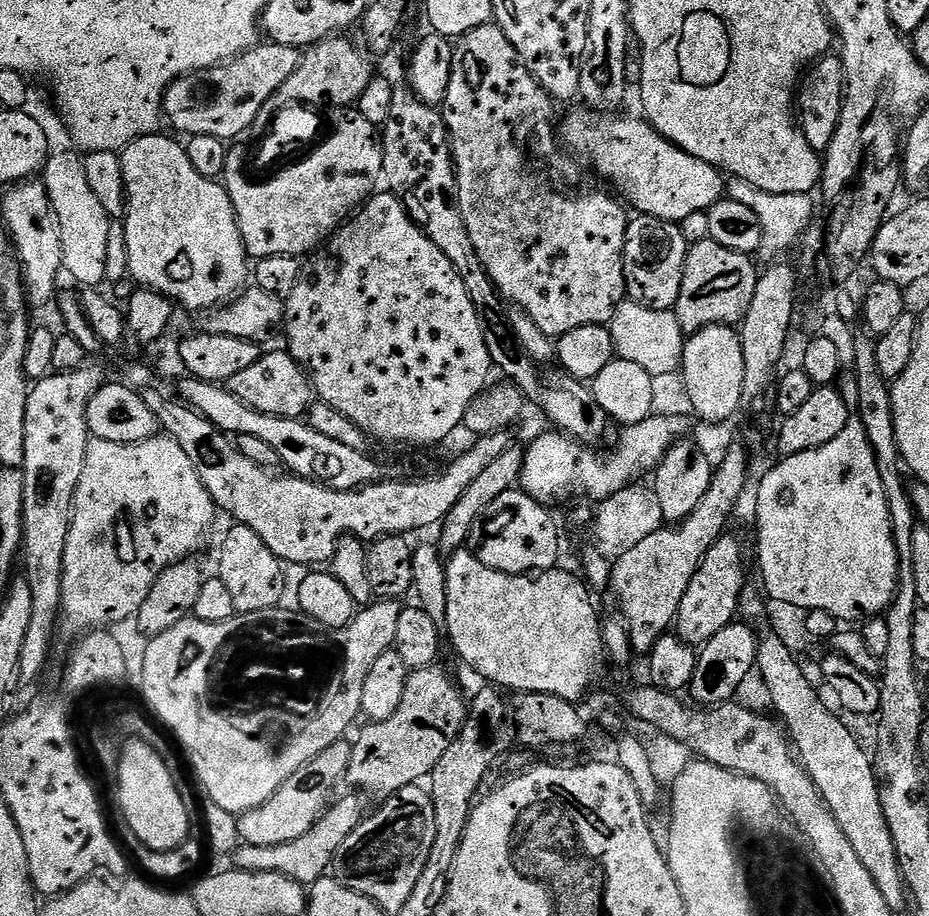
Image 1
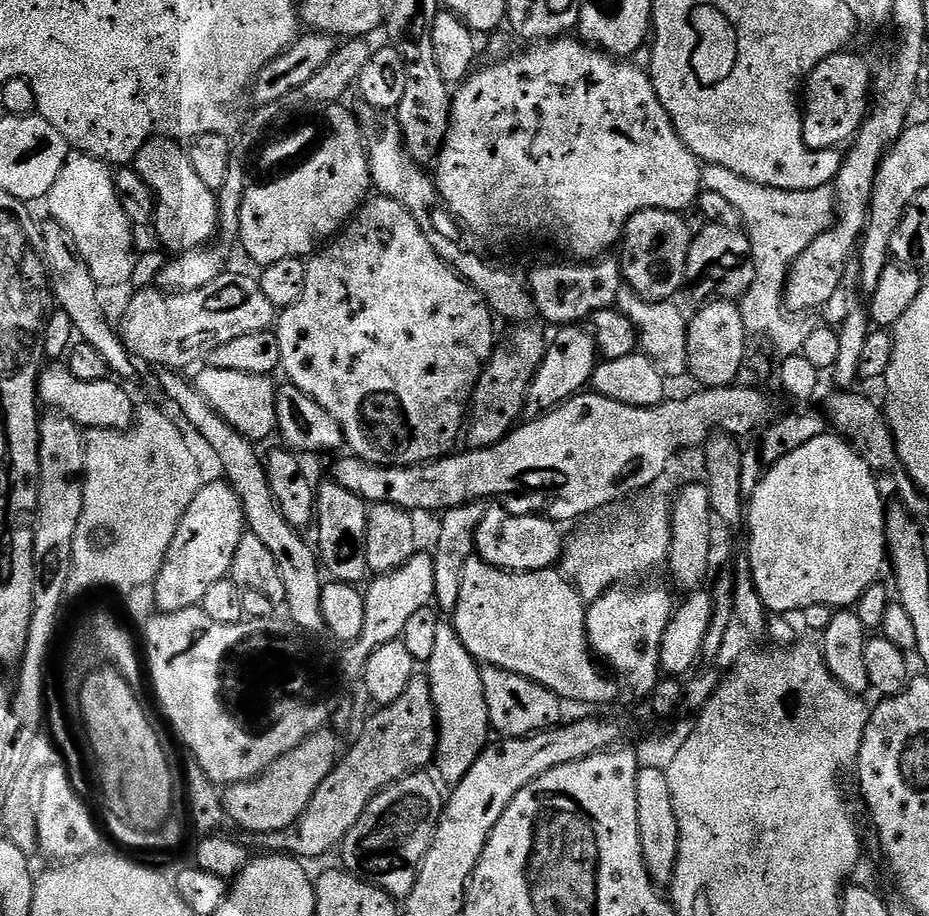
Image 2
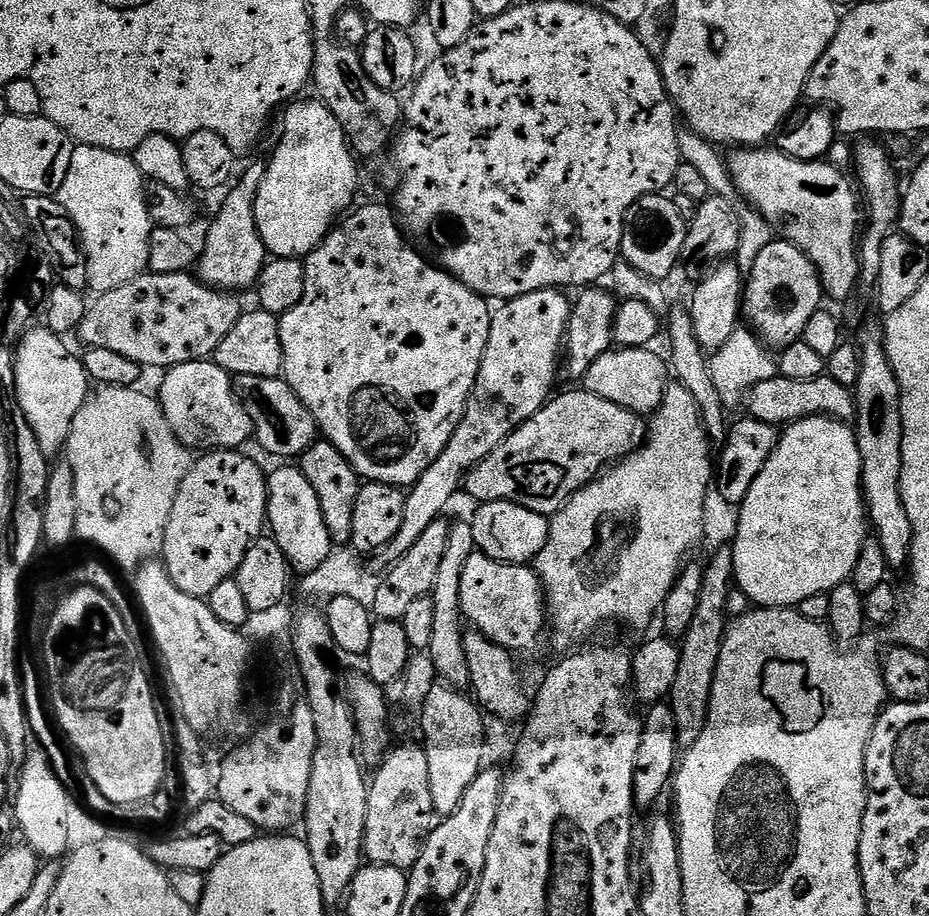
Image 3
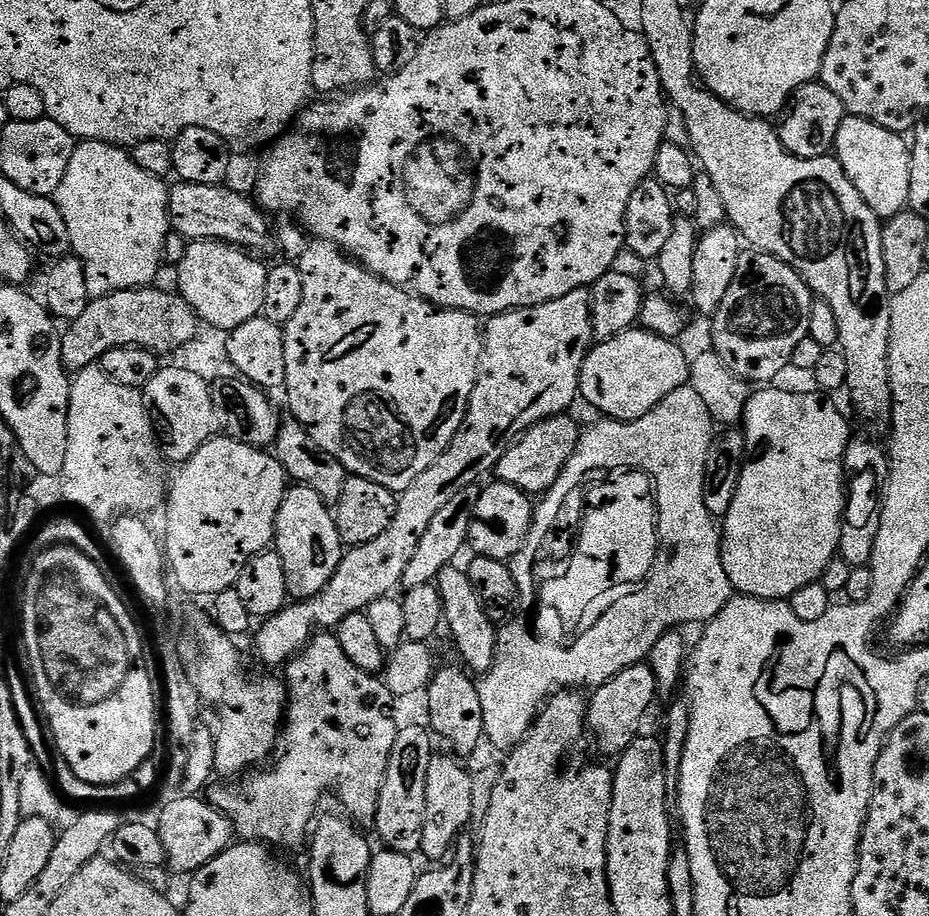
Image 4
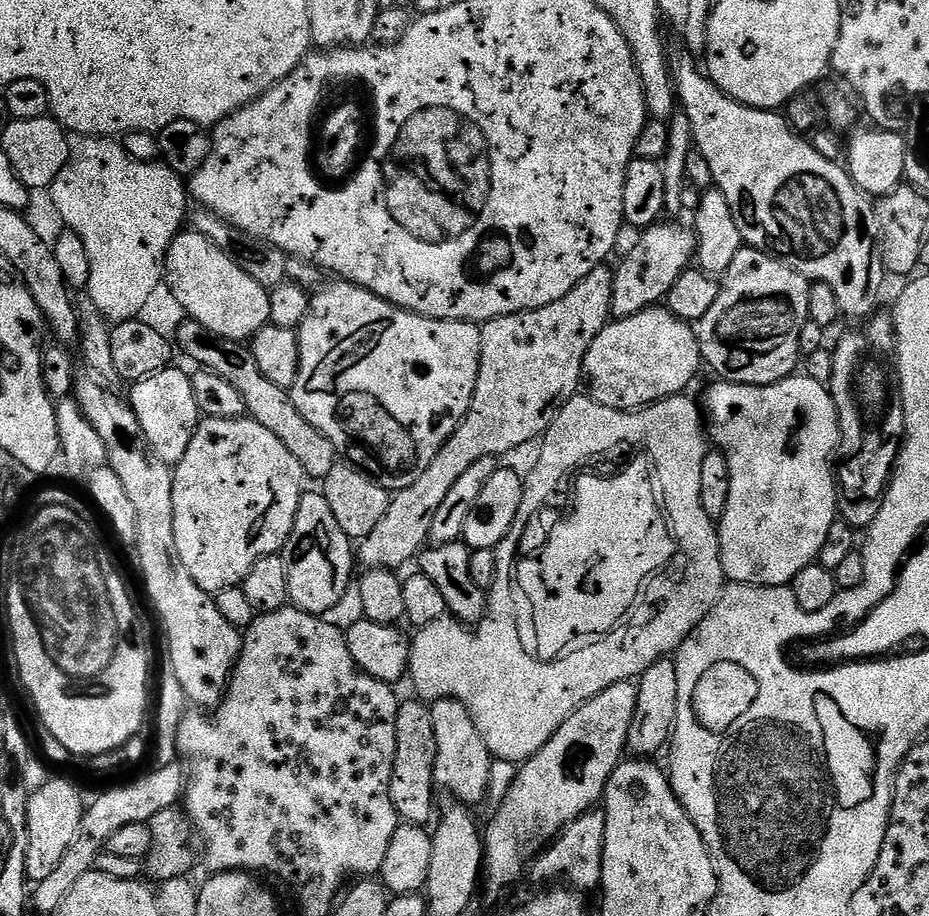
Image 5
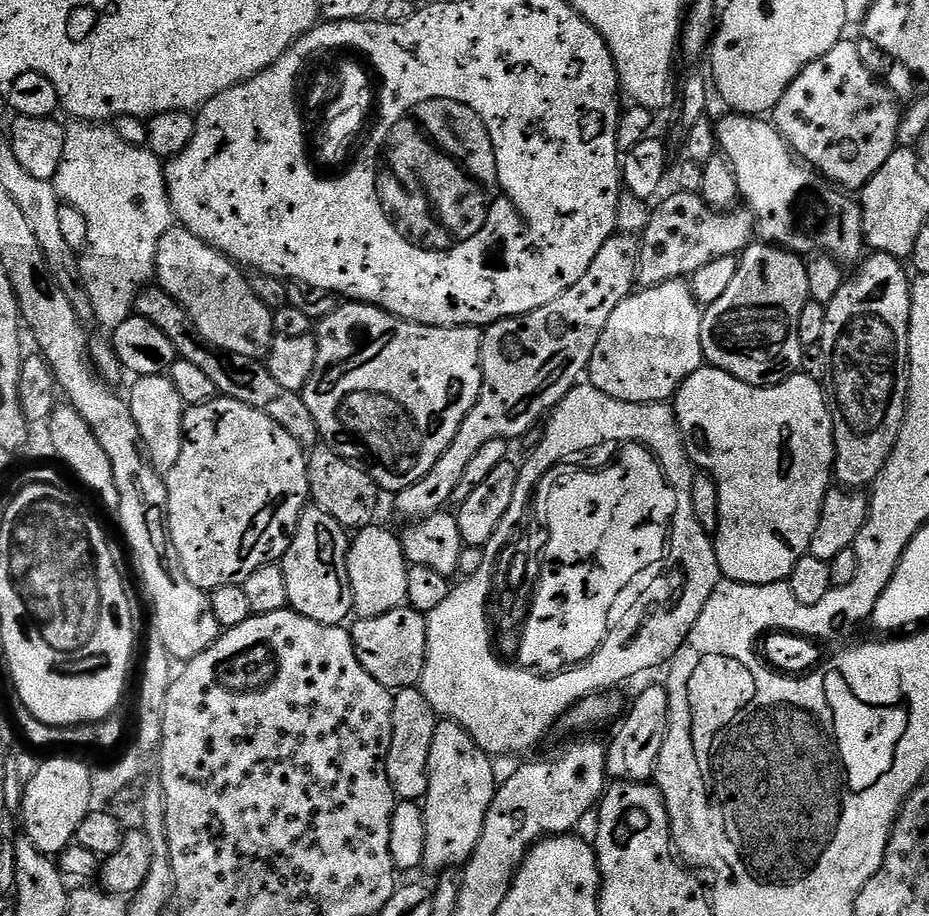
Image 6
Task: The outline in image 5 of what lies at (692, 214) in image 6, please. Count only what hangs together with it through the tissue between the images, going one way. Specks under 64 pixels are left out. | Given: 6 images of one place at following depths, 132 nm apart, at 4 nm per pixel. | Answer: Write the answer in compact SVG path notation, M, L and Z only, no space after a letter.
M657 222L643 229L638 238L638 247L619 261L620 269L614 272L612 316L625 320L628 316L659 305L667 297L670 286L678 282L683 272L688 271L696 254L696 238L691 227L683 228L680 222Z

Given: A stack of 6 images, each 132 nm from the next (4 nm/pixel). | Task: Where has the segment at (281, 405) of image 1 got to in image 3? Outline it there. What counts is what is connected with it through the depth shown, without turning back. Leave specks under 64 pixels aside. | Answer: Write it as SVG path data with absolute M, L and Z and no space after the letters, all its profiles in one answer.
M211 359L191 360L167 369L163 373L164 381L160 384L158 399L174 434L188 449L197 450L240 450L247 440L253 439L252 419L246 414L244 403L236 395L233 377L226 370L222 370Z

